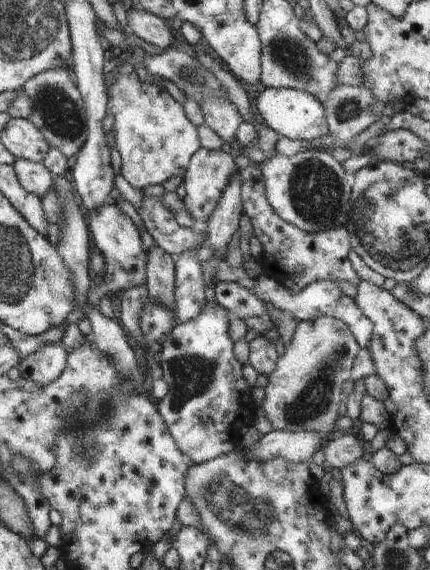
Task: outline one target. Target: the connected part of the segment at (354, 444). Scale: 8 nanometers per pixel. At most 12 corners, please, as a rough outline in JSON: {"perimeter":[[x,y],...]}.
{"perimeter":[[336,434],[322,445],[331,467],[344,467],[362,457],[366,446],[354,435]]}

